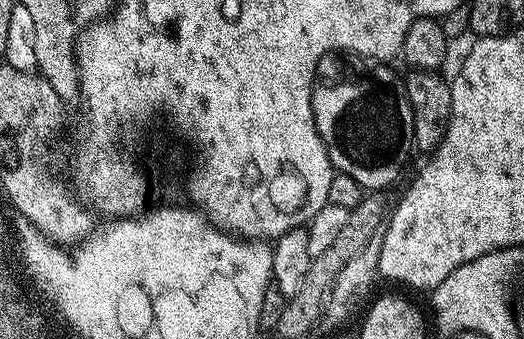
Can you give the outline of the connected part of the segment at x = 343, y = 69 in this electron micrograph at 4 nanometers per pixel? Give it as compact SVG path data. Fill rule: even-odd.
M343 54L319 59L315 87L311 89L311 109L315 129L327 147L331 167L343 172L364 190L387 190L403 172L415 148L413 110L407 101L405 84L383 62L347 64Z

